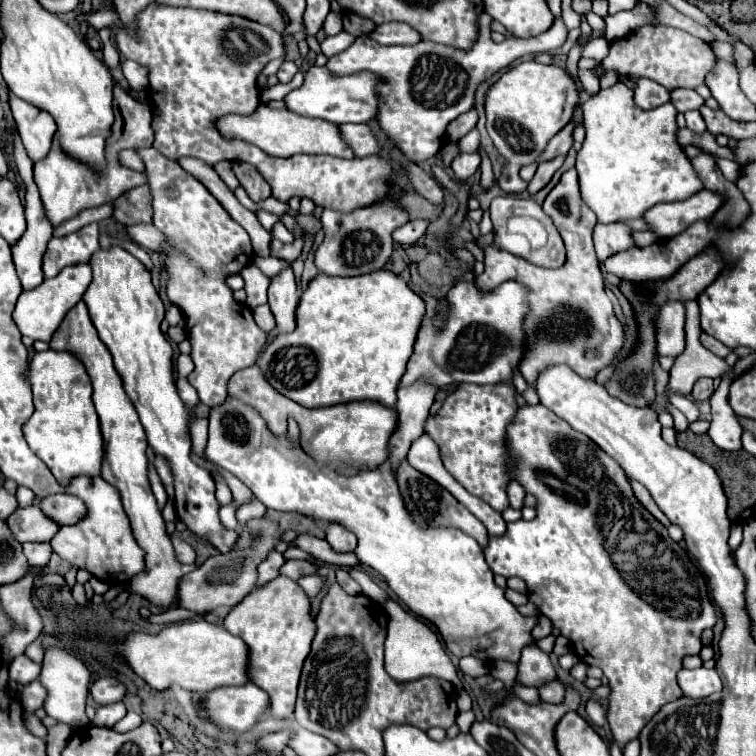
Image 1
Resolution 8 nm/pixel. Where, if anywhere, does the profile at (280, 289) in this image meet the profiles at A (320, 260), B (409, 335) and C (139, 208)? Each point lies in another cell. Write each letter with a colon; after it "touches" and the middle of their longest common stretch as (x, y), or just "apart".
A: apart
B: touches (295, 321)
C: apart

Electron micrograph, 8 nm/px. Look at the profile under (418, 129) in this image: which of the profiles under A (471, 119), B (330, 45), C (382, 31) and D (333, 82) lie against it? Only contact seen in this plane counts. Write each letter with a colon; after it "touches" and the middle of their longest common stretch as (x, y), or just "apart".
A: touches (453, 120)
B: touches (342, 50)
C: touches (391, 44)
D: touches (362, 71)

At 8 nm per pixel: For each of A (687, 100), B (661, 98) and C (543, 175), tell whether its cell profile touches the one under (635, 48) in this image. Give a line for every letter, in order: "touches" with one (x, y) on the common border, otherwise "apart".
A: touches (683, 87)
B: touches (656, 82)
C: apart

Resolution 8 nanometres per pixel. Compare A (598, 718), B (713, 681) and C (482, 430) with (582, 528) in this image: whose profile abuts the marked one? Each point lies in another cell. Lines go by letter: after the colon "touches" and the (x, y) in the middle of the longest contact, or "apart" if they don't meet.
A: touches (605, 715)
B: touches (678, 683)
C: touches (506, 435)

